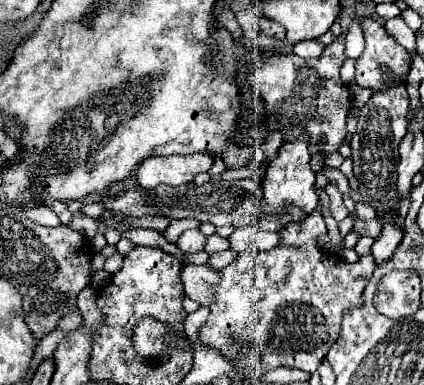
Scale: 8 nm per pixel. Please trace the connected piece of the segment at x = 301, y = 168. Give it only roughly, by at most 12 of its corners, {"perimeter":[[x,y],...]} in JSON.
{"perimeter":[[305,137],[287,141],[267,165],[263,209],[317,207]]}

